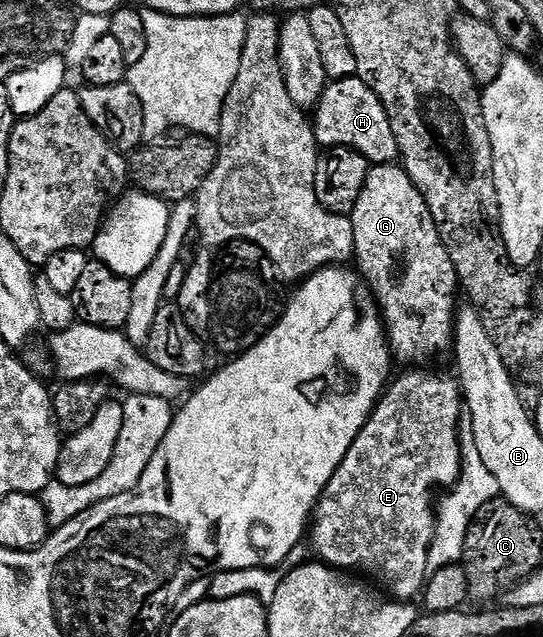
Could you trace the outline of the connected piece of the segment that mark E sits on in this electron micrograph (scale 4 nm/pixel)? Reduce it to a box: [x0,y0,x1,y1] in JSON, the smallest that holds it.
[309,370,465,602]

